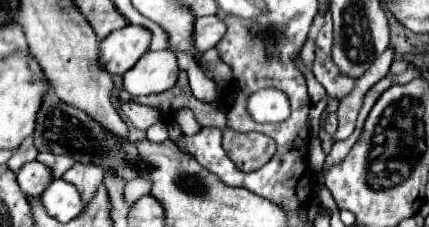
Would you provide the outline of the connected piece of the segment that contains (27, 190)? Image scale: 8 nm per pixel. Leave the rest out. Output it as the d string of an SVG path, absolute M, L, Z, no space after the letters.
M38 160L24 164L16 176L18 176L18 184L26 196L40 196L46 190L46 186L50 186L54 180L52 170Z

